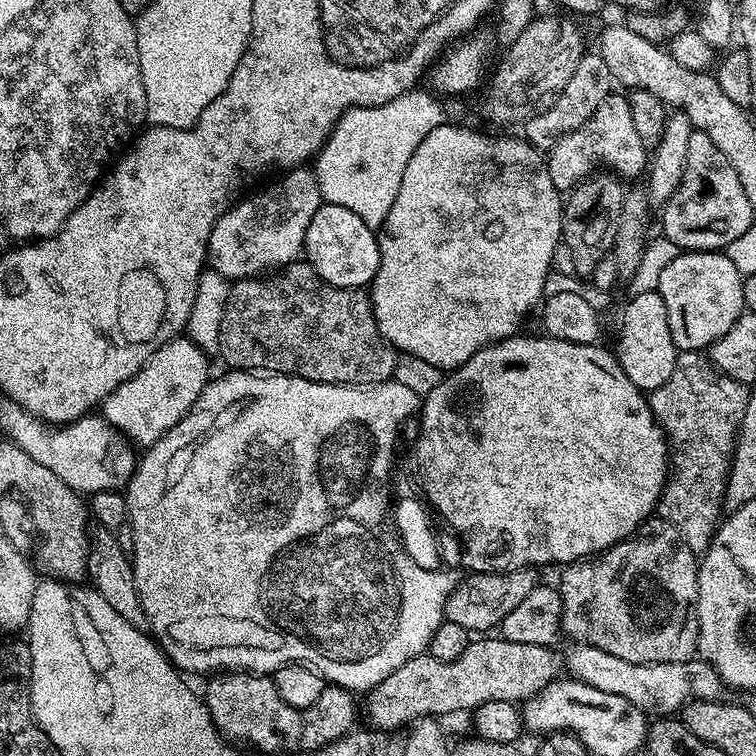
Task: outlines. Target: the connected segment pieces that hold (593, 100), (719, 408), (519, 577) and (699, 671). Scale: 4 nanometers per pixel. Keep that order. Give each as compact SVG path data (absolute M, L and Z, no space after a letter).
M586 54L578 62L574 74L570 74L564 87L559 89L558 95L551 101L553 104L548 109L545 107L537 111L524 121L523 135L529 144L534 144L541 150L550 150L556 141L586 123L590 114L594 114L594 110L598 110L598 106L602 106L602 102L606 102L606 98L613 95L613 92L614 81L610 74L610 66L606 66L606 62L598 54Z
M703 351L698 352L680 352L676 357L676 365L674 366L674 374L670 374L670 378L662 385L655 388L648 396L648 405L652 408L652 413L656 415L656 421L659 422L664 430L665 437L668 441L670 452L670 478L664 482L664 492L660 495L660 501L656 503L655 515L661 516L678 535L681 536L683 547L689 548L692 552L703 554L708 551L708 543L712 541L716 535L718 525L722 520L722 509L724 506L724 491L726 490L726 482L728 481L728 471L732 468L732 454L736 451L736 434L740 430L742 422L742 414L746 410L746 402L748 401L749 385L731 380L729 376L725 376L723 372L717 370L711 359Z
M514 568L511 572L473 572L465 575L465 580L461 579L457 583L455 590L450 594L450 598L444 607L444 619L450 622L458 622L470 634L488 634L491 630L499 629L500 624L510 614L510 610L515 610L519 604L526 599L526 594L538 586L536 580L537 569L531 568Z
M576 642L571 647L562 656L569 677L606 690L606 694L618 694L645 714L672 714L675 708L676 711L683 709L689 700L718 700L722 696L720 691L726 688L711 664L703 658L693 658L684 664L635 664L626 662L626 658L614 658L614 654L598 650L598 646Z

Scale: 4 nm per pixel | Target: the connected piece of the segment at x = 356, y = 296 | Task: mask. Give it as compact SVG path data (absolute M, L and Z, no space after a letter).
M293 262L267 278L237 280L231 285L222 314L218 356L232 370L301 376L319 384L358 385L393 379L398 352L380 335L367 291L330 286L330 282L323 280L311 264Z

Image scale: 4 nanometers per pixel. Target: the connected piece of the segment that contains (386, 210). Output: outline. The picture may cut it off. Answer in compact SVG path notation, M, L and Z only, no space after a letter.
M420 91L404 92L380 106L351 108L341 116L336 131L328 135L328 141L314 160L323 203L354 210L374 230L384 227L386 214L390 214L390 206L398 198L406 162L422 146L422 138L446 122L441 101L431 91Z

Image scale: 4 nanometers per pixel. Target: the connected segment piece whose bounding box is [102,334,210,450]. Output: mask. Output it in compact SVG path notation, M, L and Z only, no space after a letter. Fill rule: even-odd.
M184 334L177 336L175 340L163 344L140 367L138 374L122 382L118 390L107 396L102 405L103 419L133 445L144 450L151 448L152 444L162 439L187 412L192 411L194 402L210 379L208 362L209 357L192 339Z

